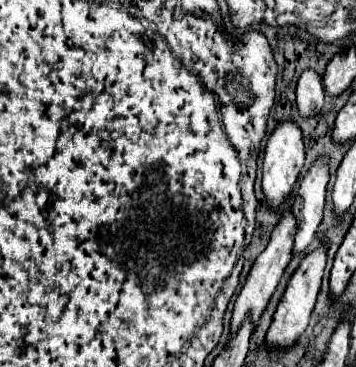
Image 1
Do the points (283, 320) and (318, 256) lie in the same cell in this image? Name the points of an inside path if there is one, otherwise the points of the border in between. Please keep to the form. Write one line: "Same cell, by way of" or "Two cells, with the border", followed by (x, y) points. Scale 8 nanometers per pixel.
Same cell, by way of (308, 299)

